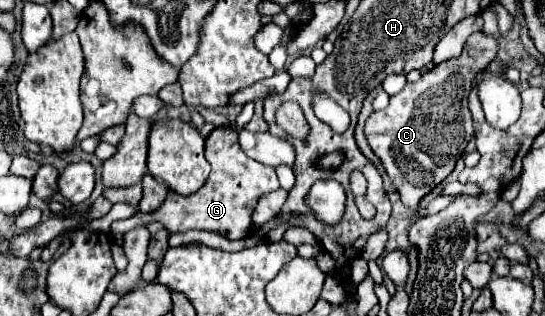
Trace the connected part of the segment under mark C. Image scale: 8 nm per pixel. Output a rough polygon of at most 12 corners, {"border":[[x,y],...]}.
{"border":[[473,33],[371,113],[365,139],[407,207],[453,171],[473,77],[499,41]]}

